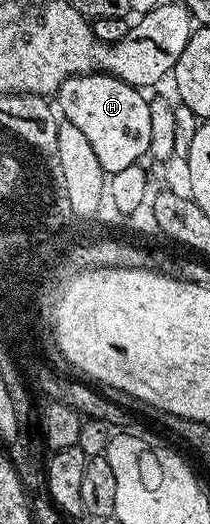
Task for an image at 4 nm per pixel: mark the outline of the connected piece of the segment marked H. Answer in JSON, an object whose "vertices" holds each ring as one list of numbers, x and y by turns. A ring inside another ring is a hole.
{"vertices":[[90,73,72,75,55,93,55,103,64,122,77,126,91,145,99,165,109,175,119,169,138,166,149,155,149,99,138,88,119,81,113,75],[57,99,57,101,56,101],[65,114,65,115,63,115]]}

